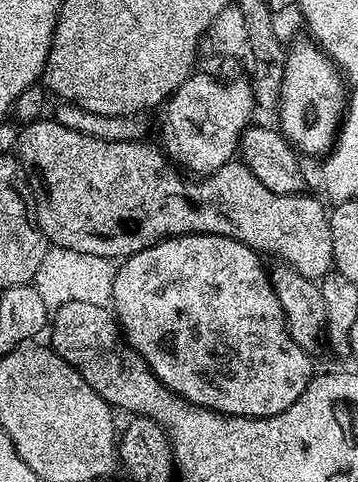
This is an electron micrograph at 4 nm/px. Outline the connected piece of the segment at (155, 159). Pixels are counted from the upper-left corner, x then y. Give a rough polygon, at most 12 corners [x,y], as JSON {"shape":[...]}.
{"shape":[[53,118],[16,155],[51,245],[117,261],[230,236],[315,282],[327,205],[244,163],[161,147]]}

